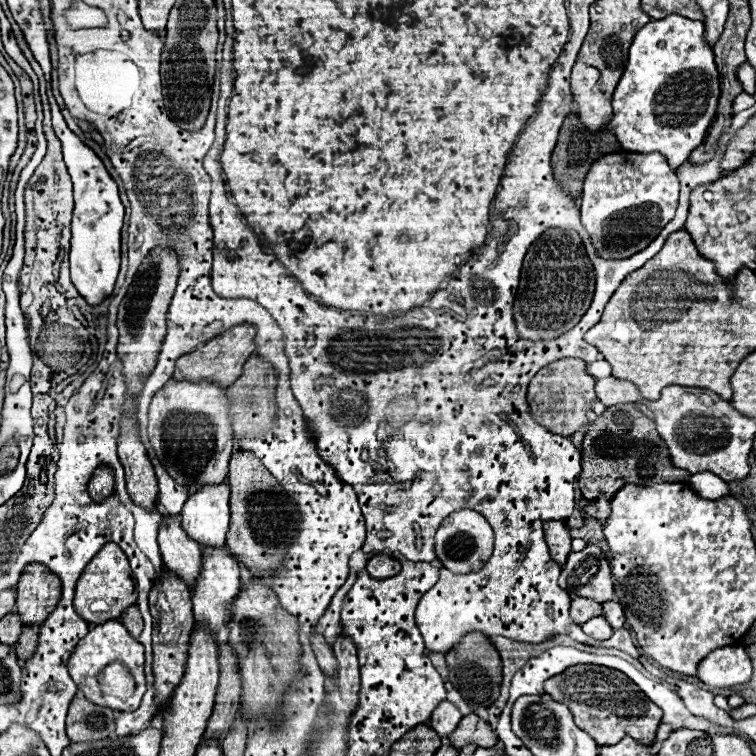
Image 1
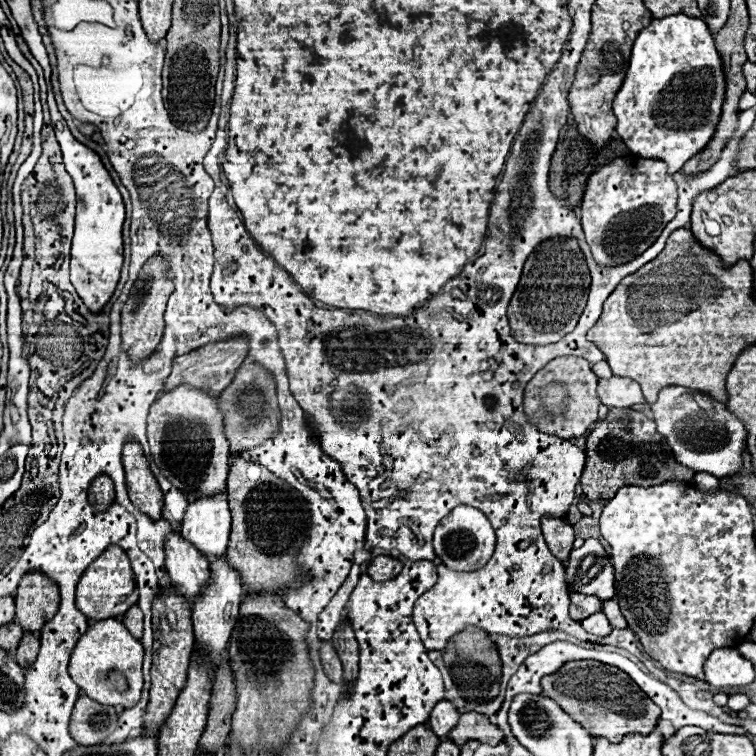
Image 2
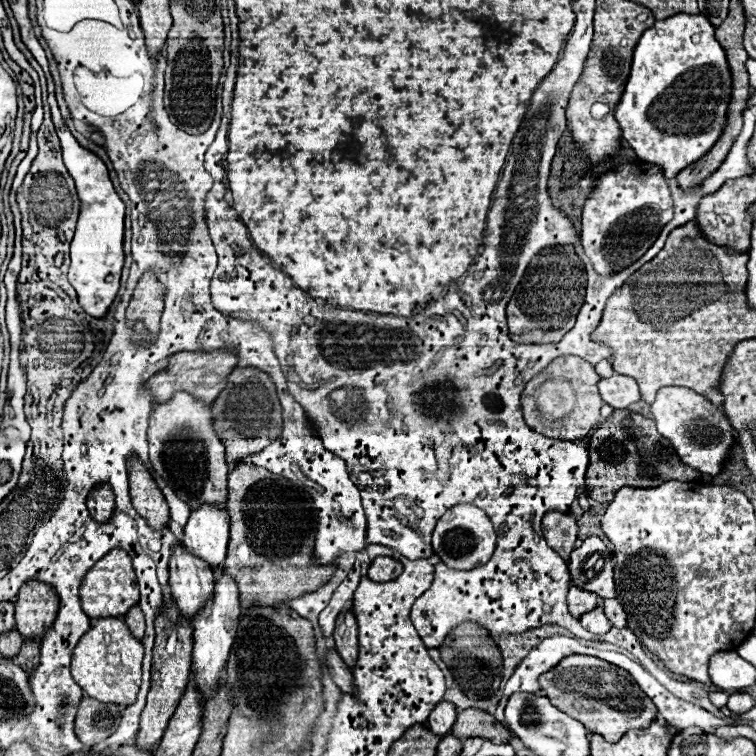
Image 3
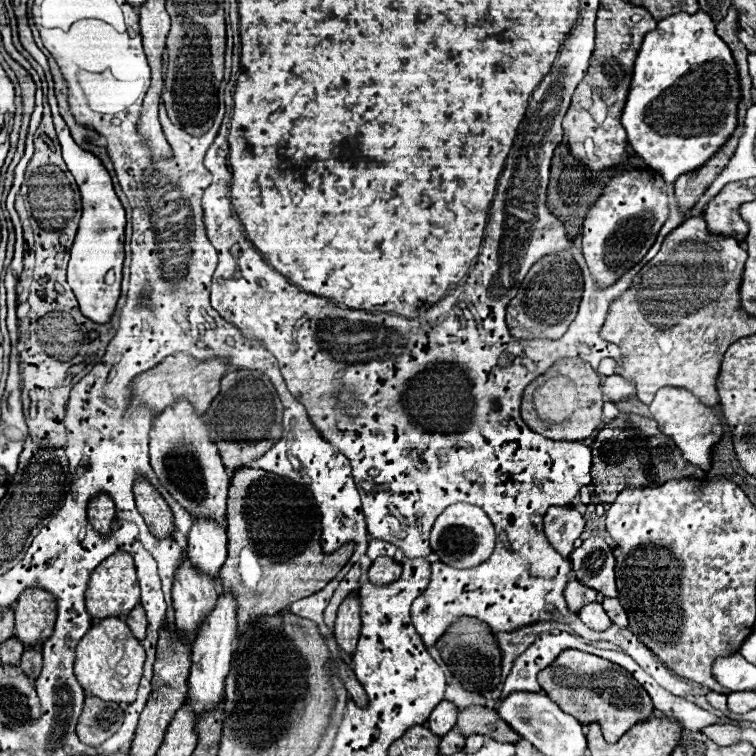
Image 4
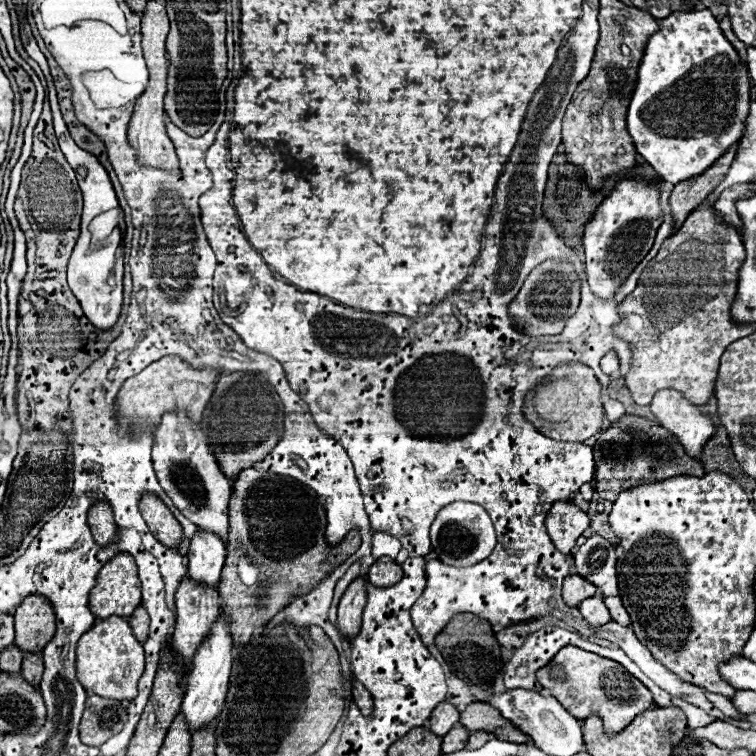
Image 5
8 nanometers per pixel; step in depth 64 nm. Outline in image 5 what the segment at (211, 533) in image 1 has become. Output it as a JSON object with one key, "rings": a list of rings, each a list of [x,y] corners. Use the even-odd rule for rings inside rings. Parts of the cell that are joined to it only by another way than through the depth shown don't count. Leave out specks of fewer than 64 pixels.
{"rings":[[[196,532],[188,550],[188,574],[194,582],[216,588],[226,560],[226,546],[214,534]]]}

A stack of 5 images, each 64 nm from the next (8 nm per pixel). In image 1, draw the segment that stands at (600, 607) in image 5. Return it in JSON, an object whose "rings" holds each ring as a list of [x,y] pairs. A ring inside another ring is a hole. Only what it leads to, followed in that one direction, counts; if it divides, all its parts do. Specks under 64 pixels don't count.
{"rings":[[[594,616],[594,618],[590,618],[588,622],[582,624],[582,630],[584,630],[588,636],[596,638],[596,640],[606,640],[606,638],[612,636],[612,628],[610,628],[610,624],[606,622],[604,616]]]}

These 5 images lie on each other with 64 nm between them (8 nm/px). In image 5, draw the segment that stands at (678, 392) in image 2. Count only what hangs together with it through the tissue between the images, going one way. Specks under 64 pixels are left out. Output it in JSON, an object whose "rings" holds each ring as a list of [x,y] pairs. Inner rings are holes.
{"rings":[[[674,390],[658,392],[650,408],[660,426],[670,430],[684,446],[684,450],[688,450],[688,456],[700,460],[702,446],[716,432],[710,416],[702,414],[698,406],[694,406]]]}

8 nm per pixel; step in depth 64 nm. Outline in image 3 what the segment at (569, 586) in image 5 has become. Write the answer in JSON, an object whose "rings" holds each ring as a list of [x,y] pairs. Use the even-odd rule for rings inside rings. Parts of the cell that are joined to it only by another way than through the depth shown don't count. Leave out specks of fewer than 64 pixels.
{"rings":[[[574,584],[568,588],[568,608],[570,608],[570,614],[576,616],[576,618],[580,614],[584,614],[584,610],[590,610],[592,606],[598,606],[598,602],[600,602],[600,598],[592,592],[586,592],[586,590],[582,590]]]}

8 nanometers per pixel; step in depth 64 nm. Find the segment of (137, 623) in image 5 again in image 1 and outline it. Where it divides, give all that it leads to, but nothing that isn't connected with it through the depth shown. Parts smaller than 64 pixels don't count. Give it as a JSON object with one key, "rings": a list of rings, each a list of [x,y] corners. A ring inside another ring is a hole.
{"rings":[[[130,606],[128,610],[124,610],[124,614],[120,616],[120,622],[128,628],[128,632],[138,638],[142,632],[142,614],[138,610],[138,606]]]}

